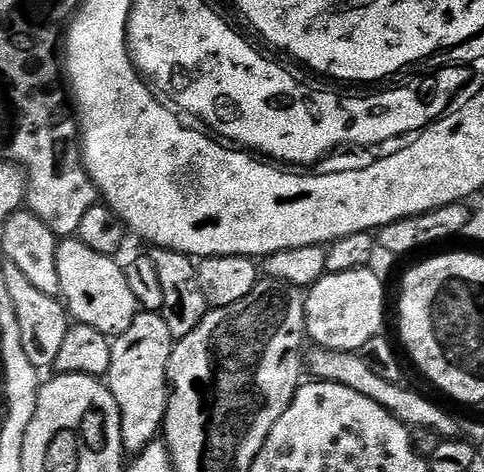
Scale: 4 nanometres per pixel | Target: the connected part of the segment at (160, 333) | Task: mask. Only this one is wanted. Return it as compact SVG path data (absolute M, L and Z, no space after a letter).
M140 311L133 318L129 330L114 337L111 361L105 381L123 414L123 440L126 451L137 454L160 435L167 413L169 381L167 367L171 361L173 339L165 318L158 311Z

